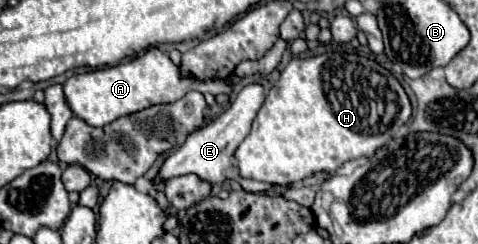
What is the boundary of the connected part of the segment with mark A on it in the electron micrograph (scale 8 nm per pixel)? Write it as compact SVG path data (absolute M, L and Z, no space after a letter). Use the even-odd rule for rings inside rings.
M152 47L144 55L132 59L132 61L114 65L114 67L76 73L64 83L64 95L68 99L72 113L76 117L88 121L94 127L104 127L104 125L116 121L118 117L142 111L150 105L178 101L192 89L200 91L200 93L216 95L214 81L206 81L206 83L204 81L184 81L178 73L178 67L158 47Z

